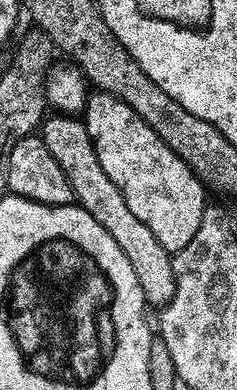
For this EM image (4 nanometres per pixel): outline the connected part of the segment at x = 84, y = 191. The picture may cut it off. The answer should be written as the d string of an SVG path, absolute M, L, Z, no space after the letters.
M52 115L48 116L41 125L41 136L45 147L49 147L49 155L61 163L61 171L65 171L65 179L75 192L75 201L79 208L93 215L109 235L113 235L113 240L117 242L117 247L125 251L125 259L129 259L129 264L133 267L133 272L137 274L137 283L141 283L143 298L147 300L148 306L162 307L168 305L175 294L175 272L171 262L172 254L157 243L157 235L129 211L125 204L125 195L113 187L113 179L101 171L101 163L97 163L97 151L89 139L89 131L82 120L75 115Z

